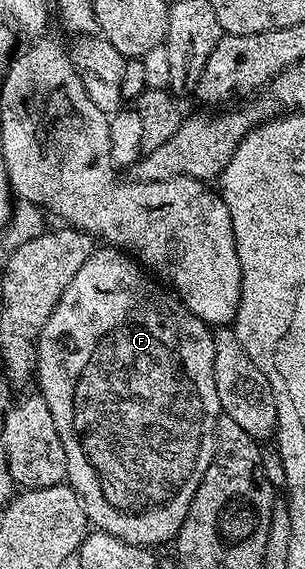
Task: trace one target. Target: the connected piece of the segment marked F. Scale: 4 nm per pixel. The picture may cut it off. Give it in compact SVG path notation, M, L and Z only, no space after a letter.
M100 246L89 257L89 261L85 261L85 265L81 265L79 272L73 277L73 281L69 281L69 289L65 289L65 293L61 293L61 297L57 301L57 305L47 314L47 320L43 322L43 326L37 332L37 379L39 375L39 387L43 399L49 405L49 413L53 413L53 421L57 425L57 433L61 437L61 445L65 445L65 457L67 458L67 477L66 482L81 497L81 501L85 505L85 513L87 514L87 522L92 528L109 533L113 537L121 537L121 541L129 541L137 543L141 547L148 549L158 548L158 543L170 544L172 540L178 536L181 525L185 521L185 517L189 513L189 505L193 501L193 497L197 493L197 489L201 485L201 481L205 477L205 469L209 469L209 461L213 461L213 453L215 452L215 426L221 414L219 410L219 398L217 397L217 385L213 381L213 353L215 352L215 336L212 328L208 324L198 319L188 307L179 300L179 296L172 293L166 286L160 285L132 256L110 246Z

